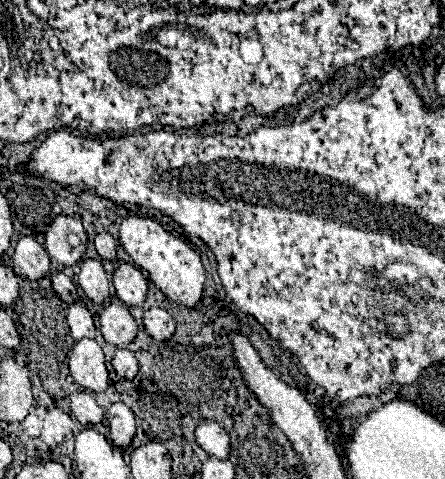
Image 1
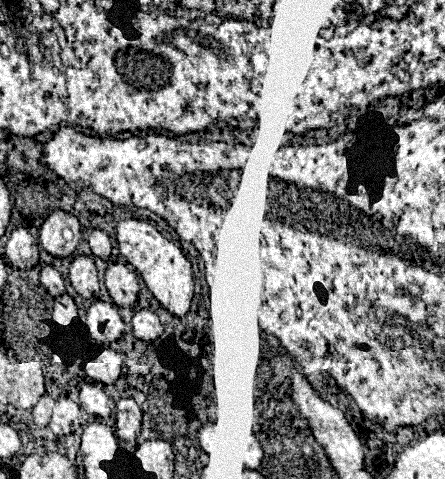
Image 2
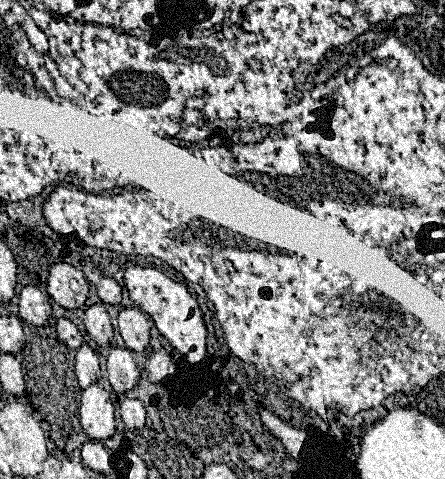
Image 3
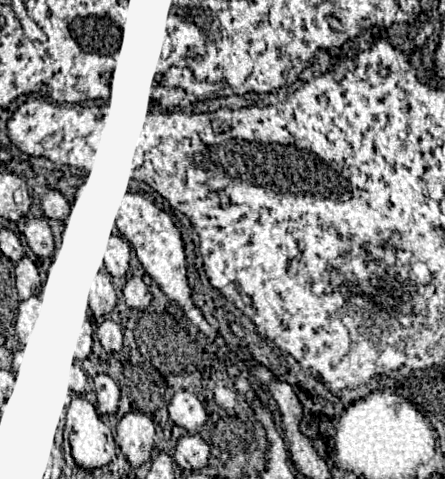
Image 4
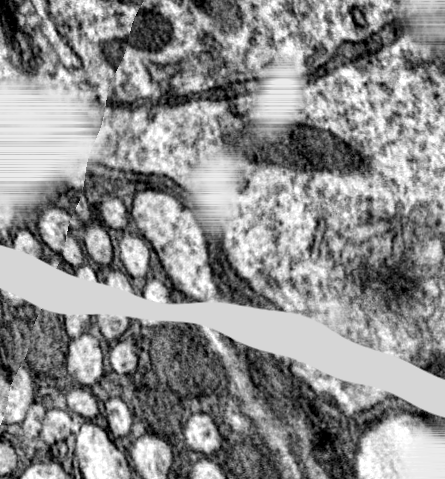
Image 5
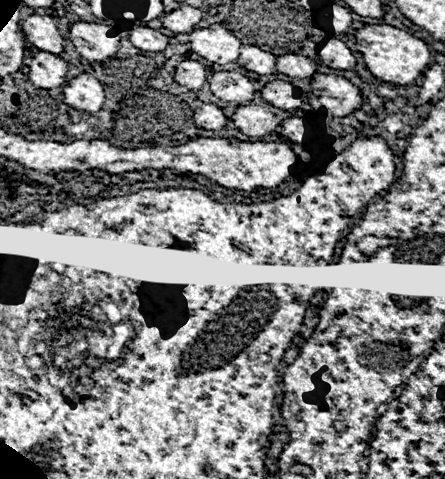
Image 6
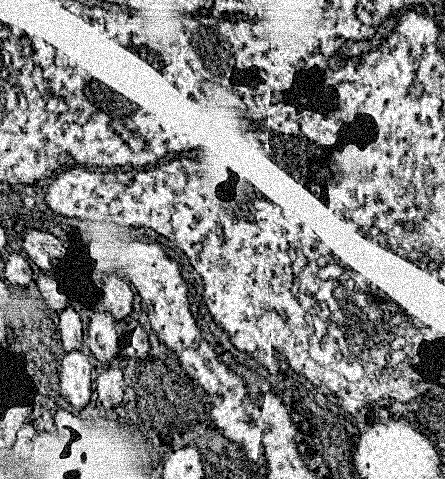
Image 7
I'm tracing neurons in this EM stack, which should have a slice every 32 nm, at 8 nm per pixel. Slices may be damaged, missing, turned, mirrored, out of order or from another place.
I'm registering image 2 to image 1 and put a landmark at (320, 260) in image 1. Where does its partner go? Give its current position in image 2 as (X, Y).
(340, 285)

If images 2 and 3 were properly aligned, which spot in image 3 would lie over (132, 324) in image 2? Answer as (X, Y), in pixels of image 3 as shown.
(149, 370)

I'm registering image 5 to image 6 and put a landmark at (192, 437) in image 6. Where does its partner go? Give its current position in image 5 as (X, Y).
(401, 117)

